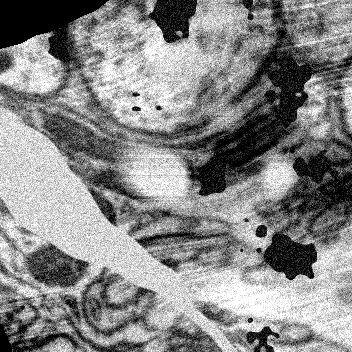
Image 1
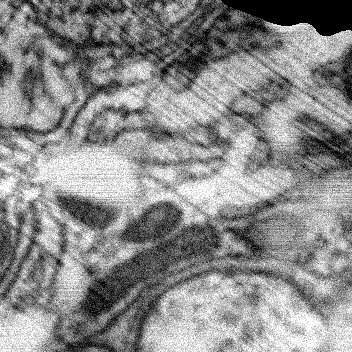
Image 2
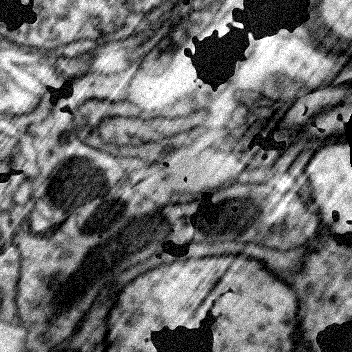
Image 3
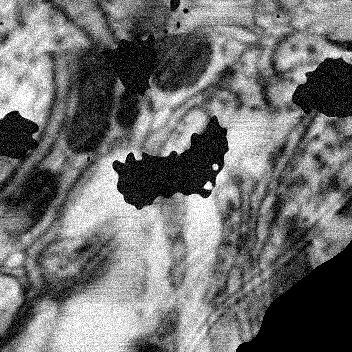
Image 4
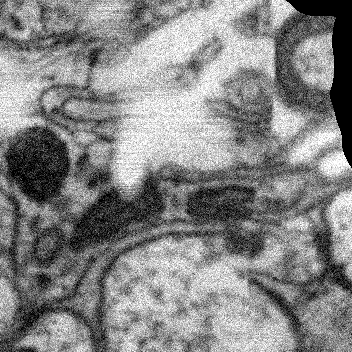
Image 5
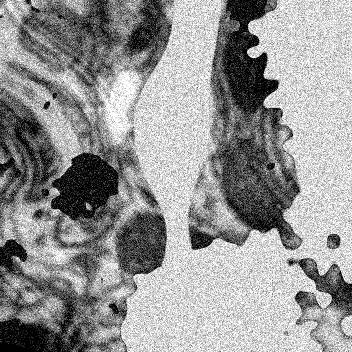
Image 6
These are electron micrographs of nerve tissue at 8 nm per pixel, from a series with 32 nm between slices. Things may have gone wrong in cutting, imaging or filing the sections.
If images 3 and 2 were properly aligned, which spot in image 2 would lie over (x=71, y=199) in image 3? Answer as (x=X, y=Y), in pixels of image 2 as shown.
(x=84, y=207)

